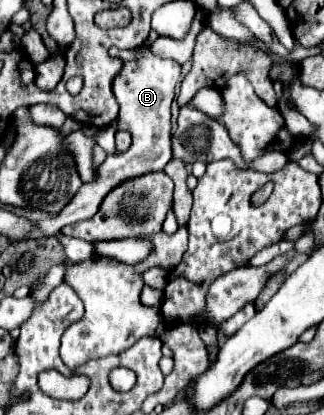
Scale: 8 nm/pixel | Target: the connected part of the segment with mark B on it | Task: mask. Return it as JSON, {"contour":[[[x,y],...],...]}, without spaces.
{"contour":[[[153,53],[137,55],[133,61],[123,61],[121,71],[113,79],[113,95],[119,103],[119,117],[117,117],[117,129],[131,133],[133,143],[129,151],[121,155],[109,155],[107,161],[97,169],[97,175],[91,183],[81,185],[77,195],[63,207],[63,211],[49,219],[35,221],[35,229],[27,233],[25,239],[45,239],[55,233],[59,233],[65,225],[73,225],[77,221],[85,221],[97,213],[105,193],[113,189],[113,185],[125,181],[125,177],[135,177],[141,173],[151,171],[163,171],[163,167],[171,159],[171,101],[173,91],[179,79],[181,67],[173,59],[163,59]]]}

